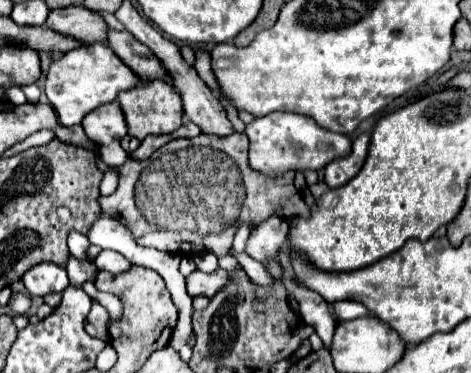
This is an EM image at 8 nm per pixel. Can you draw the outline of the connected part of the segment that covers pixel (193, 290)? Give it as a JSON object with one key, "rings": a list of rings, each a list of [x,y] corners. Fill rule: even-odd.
{"rings":[[[217,268],[215,272],[209,272],[209,274],[195,270],[187,276],[187,294],[189,296],[203,294],[203,296],[211,298],[219,288],[223,288],[225,278],[227,278],[227,272],[221,268]]]}

